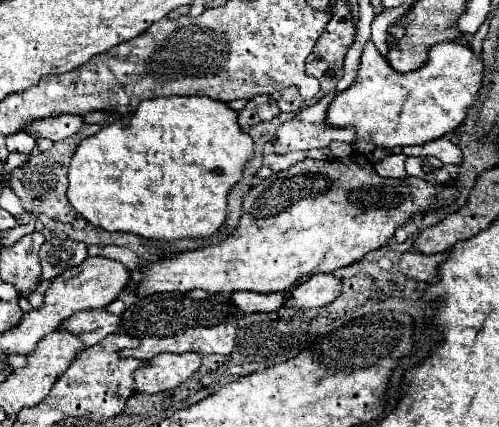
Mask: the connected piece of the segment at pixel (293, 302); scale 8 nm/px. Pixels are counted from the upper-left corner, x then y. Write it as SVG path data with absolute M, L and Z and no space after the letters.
M319 273L307 279L305 283L297 285L287 293L285 305L293 309L307 309L307 307L325 307L335 301L341 293L341 279L331 273Z

